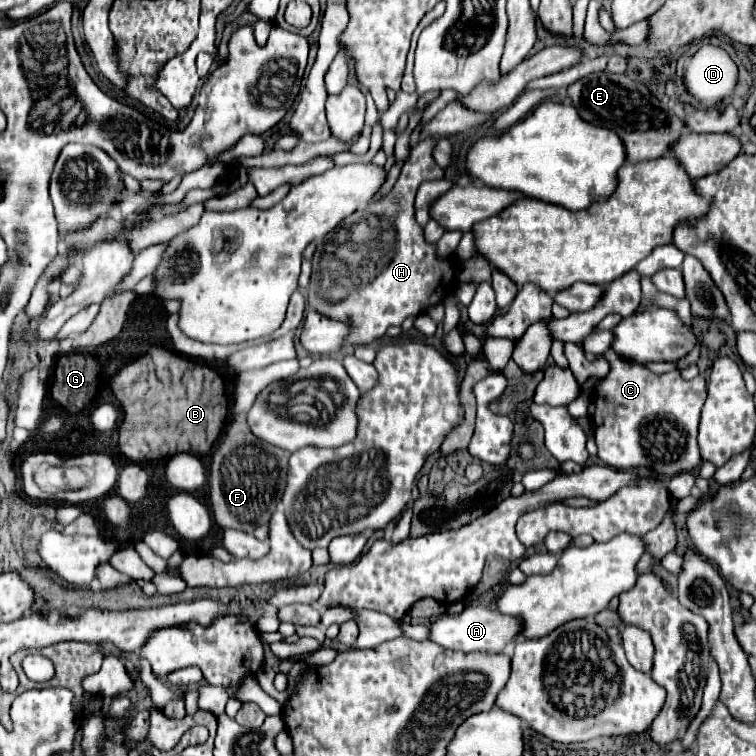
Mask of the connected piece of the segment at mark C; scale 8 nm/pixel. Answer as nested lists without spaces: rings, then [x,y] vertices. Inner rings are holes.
[[[607,350],[605,356],[611,370],[593,394],[597,456],[613,468],[649,468],[669,478],[697,468],[703,462],[697,446],[699,412],[707,396],[703,376],[683,380],[679,370],[653,374],[645,366],[625,360],[613,350]]]

